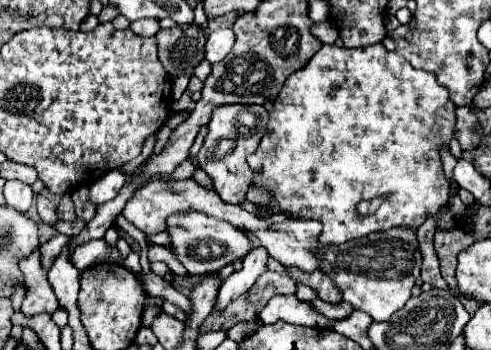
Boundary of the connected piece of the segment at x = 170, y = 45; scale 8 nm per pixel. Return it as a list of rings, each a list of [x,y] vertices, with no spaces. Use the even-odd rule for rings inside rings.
[[[191,24],[185,30],[181,26],[173,26],[169,30],[161,28],[155,38],[159,60],[171,80],[179,76],[193,76],[195,66],[205,60],[207,32],[197,24]]]

